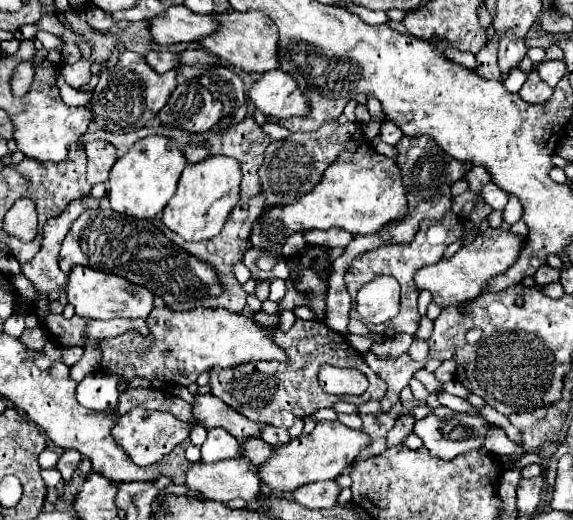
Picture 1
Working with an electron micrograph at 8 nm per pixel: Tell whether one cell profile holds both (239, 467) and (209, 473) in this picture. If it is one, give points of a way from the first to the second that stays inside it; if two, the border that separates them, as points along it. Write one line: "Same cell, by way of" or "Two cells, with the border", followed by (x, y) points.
Same cell, by way of (224, 470)

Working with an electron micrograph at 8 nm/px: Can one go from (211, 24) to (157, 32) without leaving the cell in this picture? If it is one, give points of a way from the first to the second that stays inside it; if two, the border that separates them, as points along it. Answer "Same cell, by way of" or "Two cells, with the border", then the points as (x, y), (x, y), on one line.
Same cell, by way of (184, 29)

